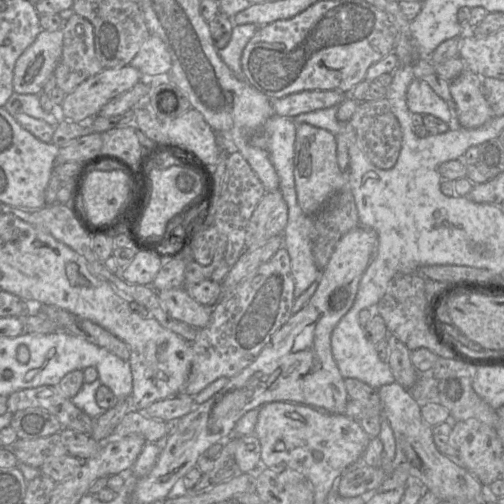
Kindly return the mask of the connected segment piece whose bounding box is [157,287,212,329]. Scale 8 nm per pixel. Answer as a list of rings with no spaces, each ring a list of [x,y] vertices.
[[[184,287],[157,292],[168,314],[196,329],[202,329],[211,319],[212,307],[195,301]]]

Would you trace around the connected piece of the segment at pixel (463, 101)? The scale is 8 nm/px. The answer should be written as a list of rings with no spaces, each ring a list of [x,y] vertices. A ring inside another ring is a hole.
[[[466,70],[450,82],[450,94],[457,108],[456,123],[462,128],[477,128],[493,117],[484,91],[483,78]]]

